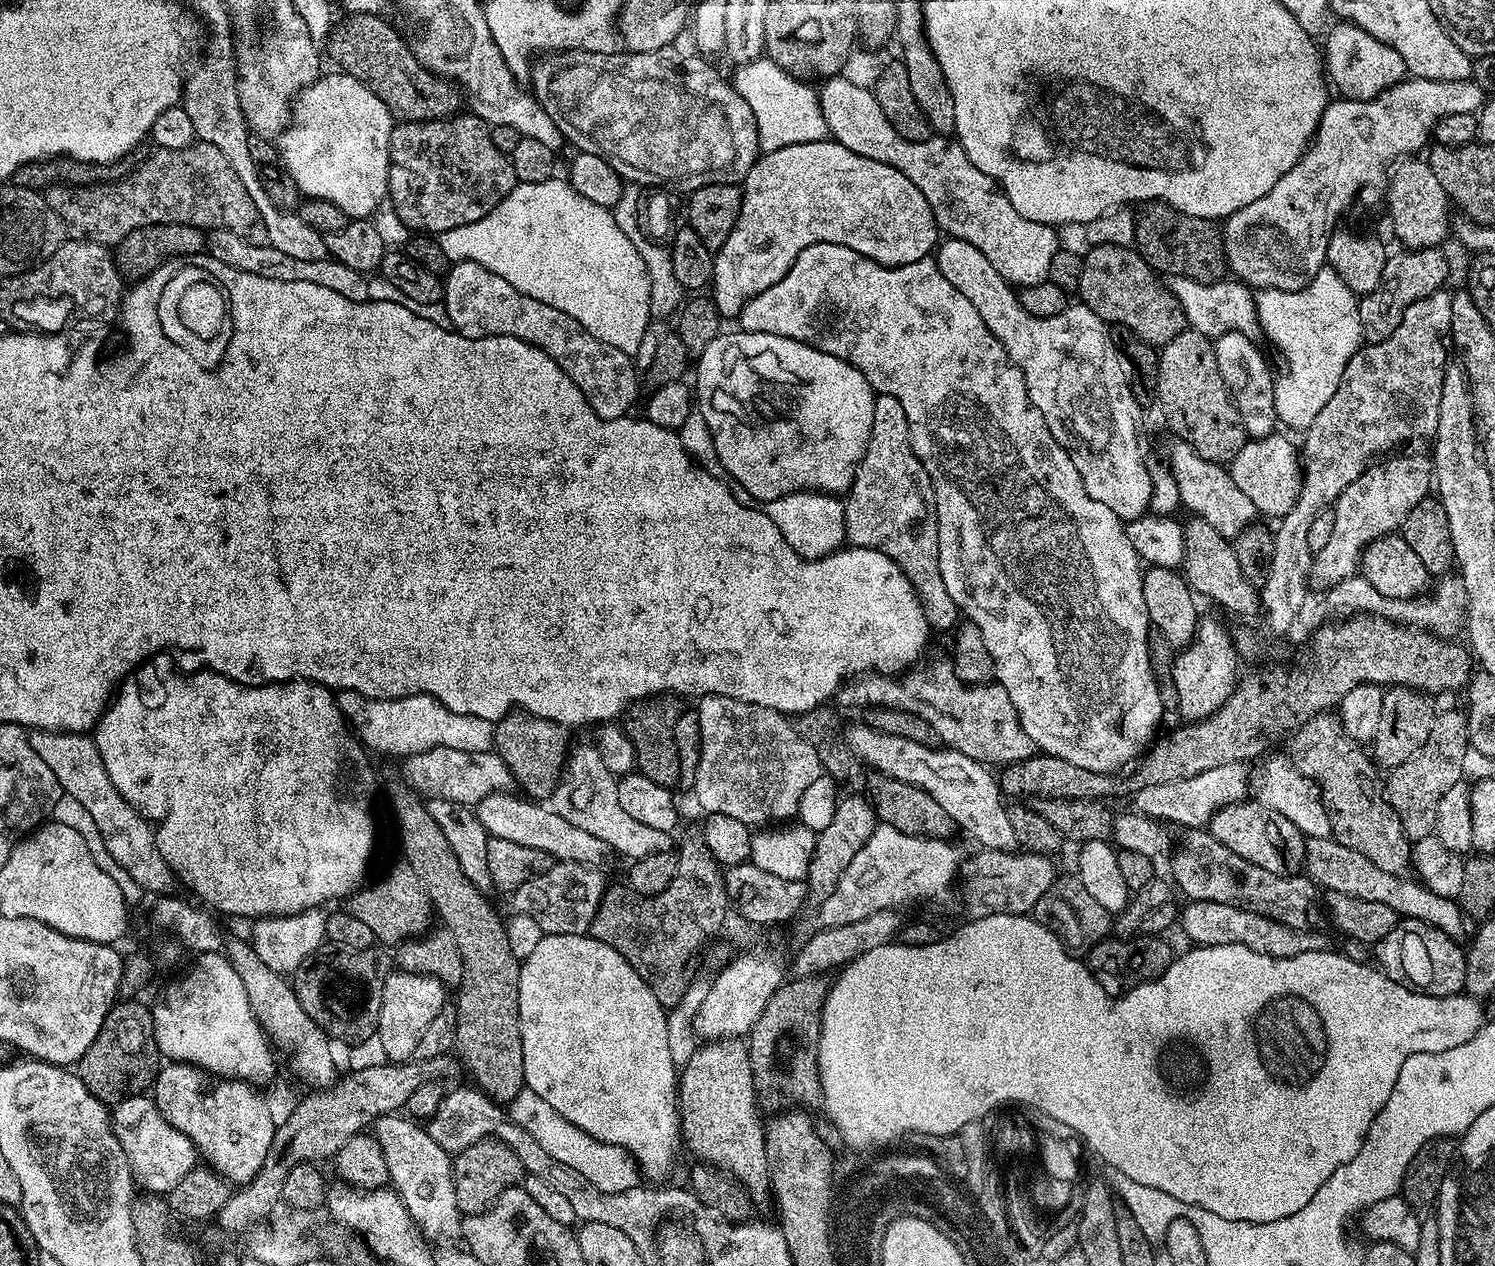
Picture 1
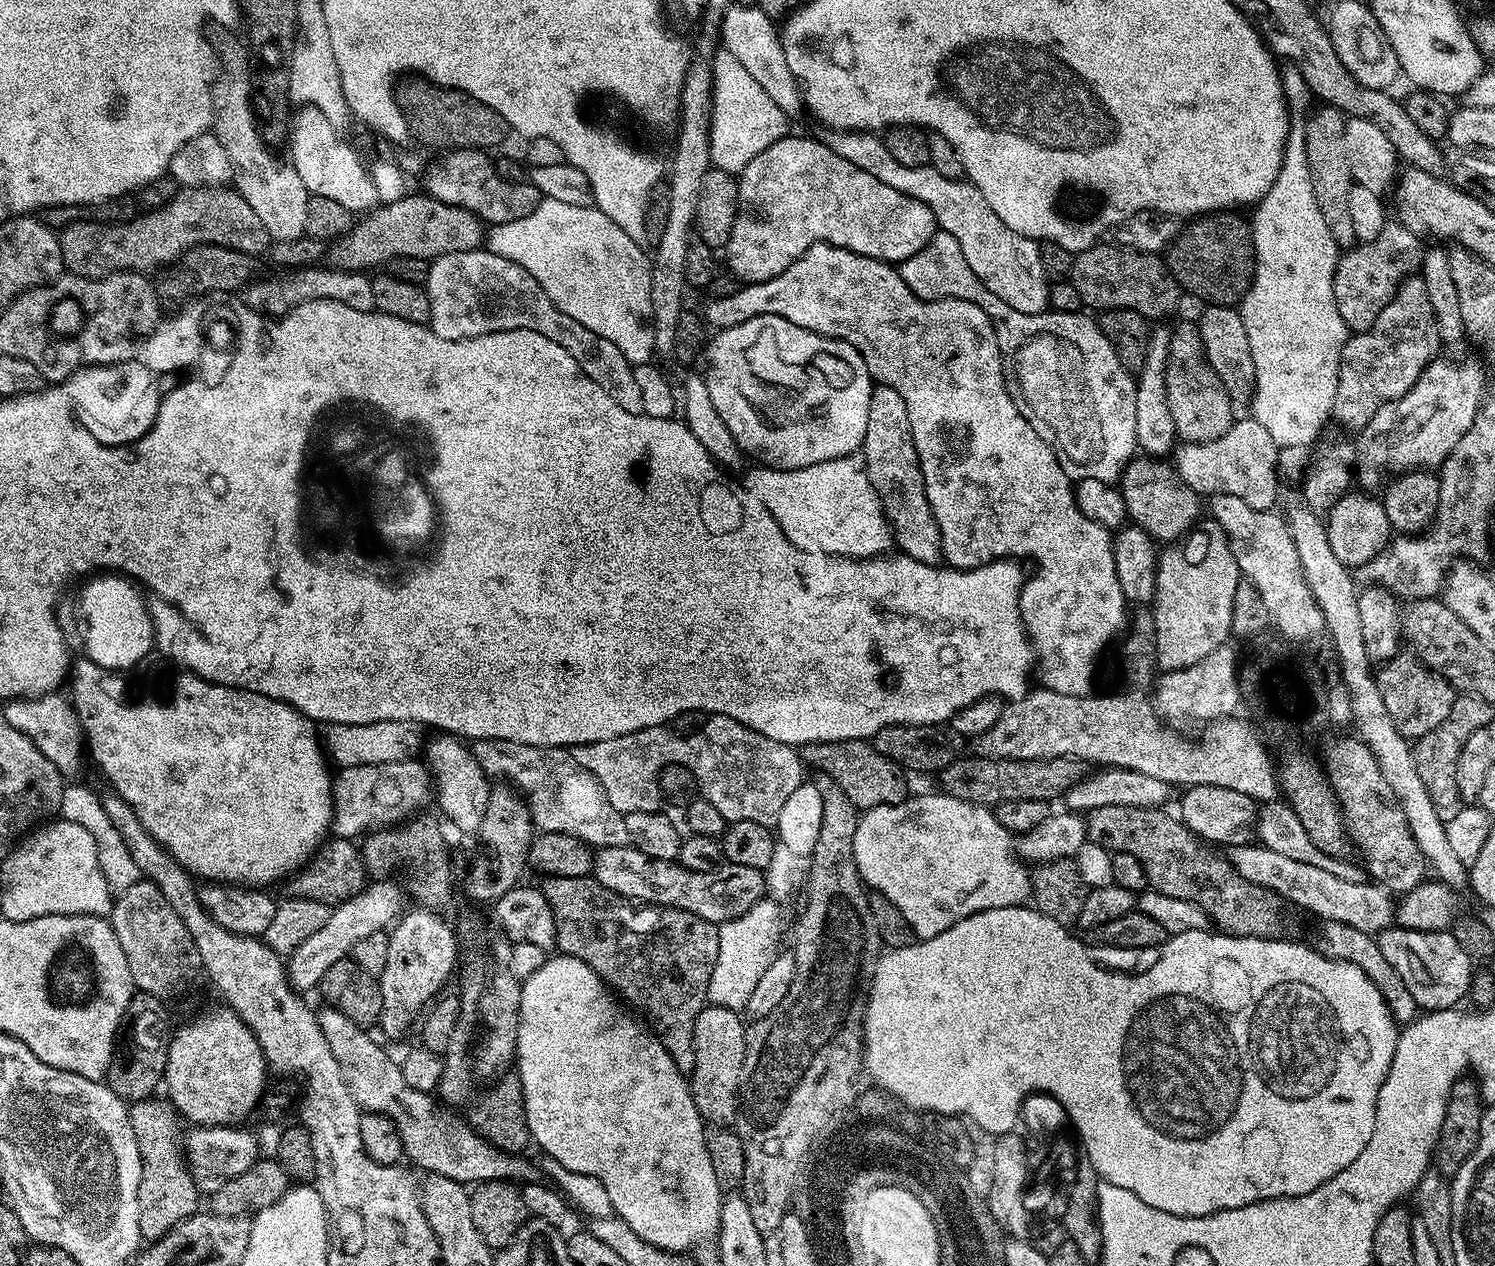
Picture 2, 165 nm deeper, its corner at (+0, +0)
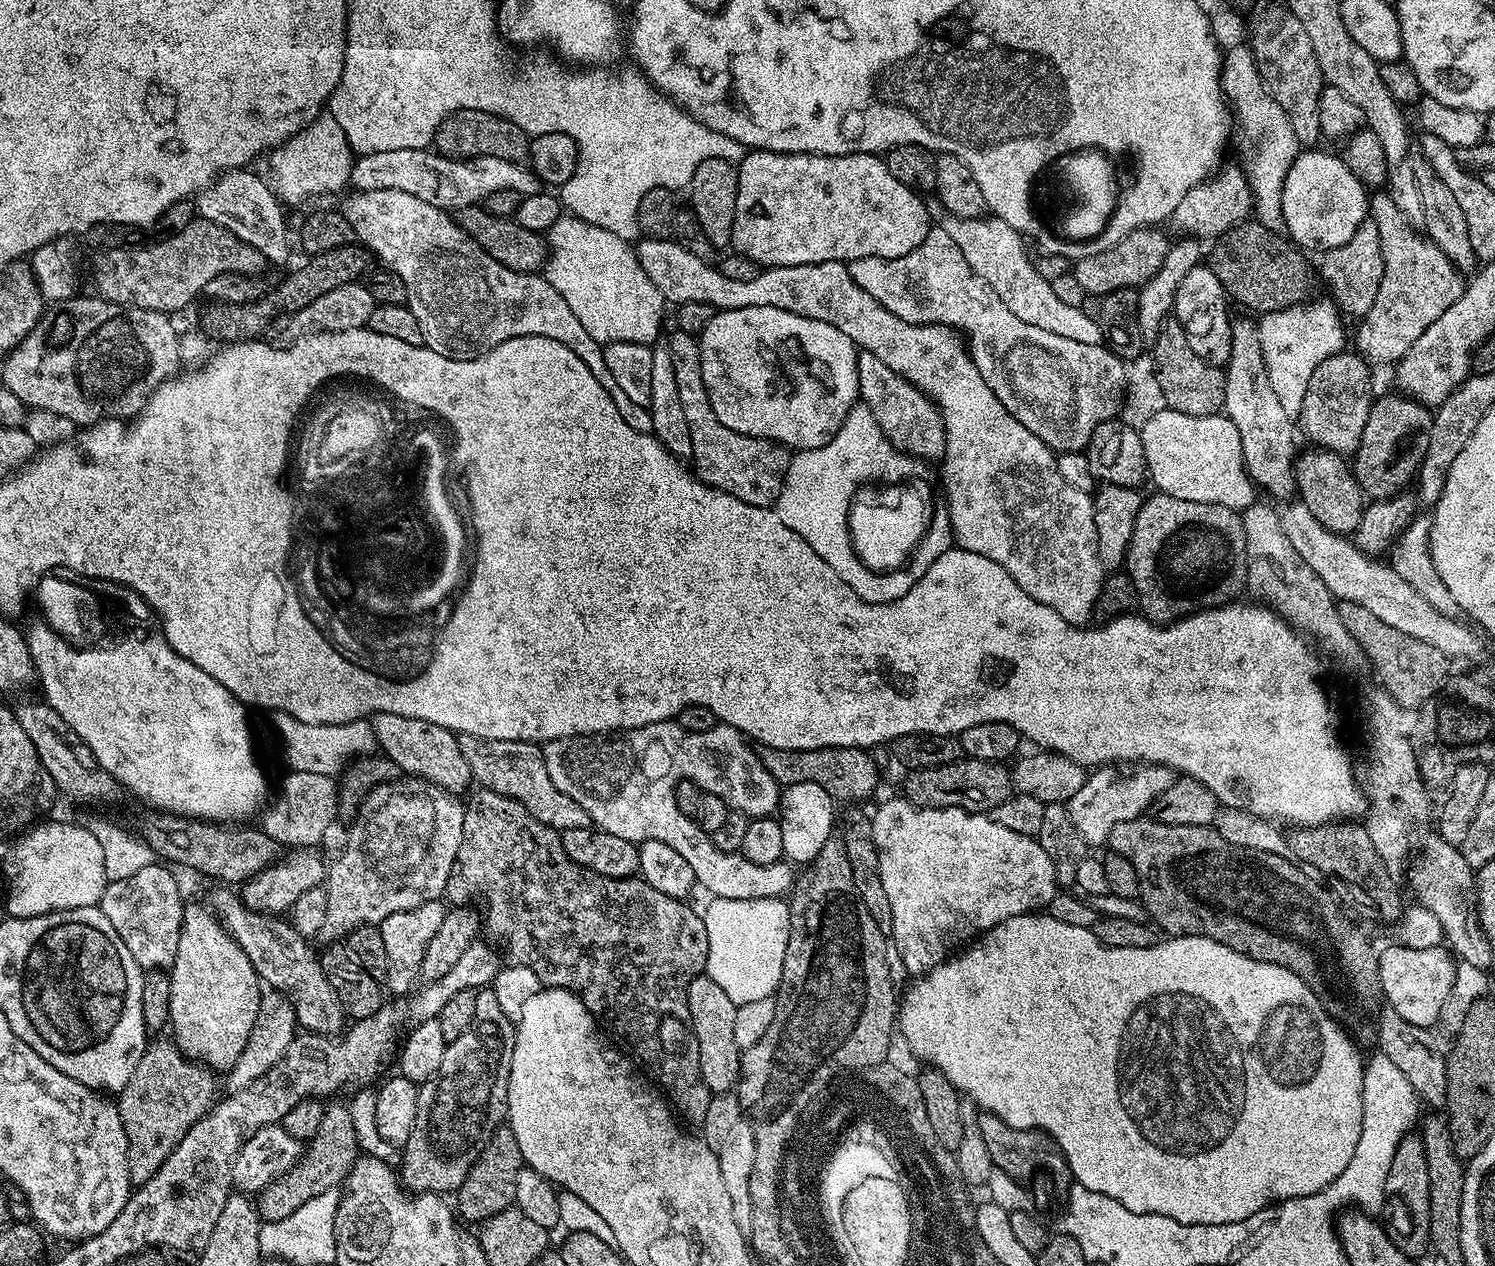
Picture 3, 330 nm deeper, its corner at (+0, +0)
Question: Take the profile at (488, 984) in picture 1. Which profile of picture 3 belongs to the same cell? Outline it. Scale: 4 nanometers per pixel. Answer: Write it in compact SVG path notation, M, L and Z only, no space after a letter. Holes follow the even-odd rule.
M507 1126L497 1128L486 1150L482 1150L480 1157L474 1162L466 1182L462 1182L460 1191L455 1193L454 1208L459 1219L483 1222L489 1220L494 1214L513 1207L516 1202L514 1189L518 1187L516 1179L523 1167L525 1163L522 1150L518 1150L518 1138L514 1138L512 1129Z

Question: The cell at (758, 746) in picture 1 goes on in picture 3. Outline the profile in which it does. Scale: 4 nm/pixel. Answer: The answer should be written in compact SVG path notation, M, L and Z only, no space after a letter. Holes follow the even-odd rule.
M663 720L641 728L626 728L607 734L589 734L587 736L567 736L547 741L542 748L546 771L558 791L572 799L586 812L589 821L603 832L618 834L640 845L647 840L666 842L694 870L697 885L712 892L715 898L784 898L794 887L792 880L793 865L788 862L758 866L750 862L739 852L723 852L714 846L711 835L697 826L693 817L682 814L676 801L676 784L679 780L692 780L701 792L718 794L729 809L744 812L750 818L771 816L777 811L782 788L760 761L760 752L742 733L728 724L716 723L705 732L684 733L675 722Z

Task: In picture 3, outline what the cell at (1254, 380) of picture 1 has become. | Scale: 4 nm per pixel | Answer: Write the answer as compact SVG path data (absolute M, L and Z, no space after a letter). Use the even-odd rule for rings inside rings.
M1211 266L1191 268L1186 278L1182 278L1182 286L1178 286L1174 309L1175 323L1182 326L1186 342L1190 342L1194 354L1198 354L1198 358L1208 364L1224 366L1230 358L1233 317L1228 316L1228 304L1230 305L1230 297Z

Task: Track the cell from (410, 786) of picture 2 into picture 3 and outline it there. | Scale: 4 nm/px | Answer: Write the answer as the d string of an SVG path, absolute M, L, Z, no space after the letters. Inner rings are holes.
M285 771L285 776L280 780L280 789L275 789L274 795L267 801L266 807L259 813L258 827L274 842L288 850L312 850L316 843L328 832L332 823L337 823L337 808L339 806L339 794L337 781L326 774L306 774L305 772Z

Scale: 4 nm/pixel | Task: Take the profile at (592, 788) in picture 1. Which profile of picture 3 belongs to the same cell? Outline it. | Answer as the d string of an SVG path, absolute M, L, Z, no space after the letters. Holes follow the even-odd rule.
M461 733L457 740L473 779L486 789L514 798L532 817L556 831L589 827L588 815L576 802L558 791L546 771L541 747L525 740L490 740Z

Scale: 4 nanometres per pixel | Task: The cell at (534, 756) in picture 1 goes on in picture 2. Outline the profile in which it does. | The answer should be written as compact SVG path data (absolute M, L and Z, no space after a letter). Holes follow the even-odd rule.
M497 783L489 791L486 814L478 833L480 849L468 868L468 892L480 904L491 905L502 898L511 888L517 887L524 876L524 868L529 867L528 851L532 845L534 825L531 810L524 797L507 783Z

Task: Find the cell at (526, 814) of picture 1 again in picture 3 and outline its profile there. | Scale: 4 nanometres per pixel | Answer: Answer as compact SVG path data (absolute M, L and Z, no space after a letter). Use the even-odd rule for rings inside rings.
M377 712L371 717L370 723L376 748L391 762L396 762L404 774L419 776L421 780L428 780L453 794L467 793L473 787L470 765L462 758L457 733L442 726L434 726L434 722L426 722L422 718L402 718L402 714Z

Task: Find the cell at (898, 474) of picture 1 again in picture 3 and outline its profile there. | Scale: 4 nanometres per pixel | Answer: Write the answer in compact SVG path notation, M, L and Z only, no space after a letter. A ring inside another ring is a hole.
M861 351L857 355L856 361L858 362L859 399L870 410L874 422L884 431L884 436L890 441L892 447L897 452L906 452L908 455L916 457L921 462L939 461L944 455L944 423L936 403L925 392L918 390L918 386L911 384L905 376L890 370L890 366L886 366L886 362L881 362L875 354Z

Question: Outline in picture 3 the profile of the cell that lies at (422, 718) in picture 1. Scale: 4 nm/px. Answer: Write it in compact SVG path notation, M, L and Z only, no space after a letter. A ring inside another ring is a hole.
M278 712L275 713L274 720L276 720L276 732L284 743L284 756L288 759L287 767L293 772L326 774L336 778L353 760L369 755L376 748L374 732L367 719L345 724L311 724L298 722L298 718L285 712Z

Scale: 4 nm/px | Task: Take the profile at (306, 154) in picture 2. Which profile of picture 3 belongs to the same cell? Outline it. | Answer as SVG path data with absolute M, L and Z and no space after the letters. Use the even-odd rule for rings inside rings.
M370 190L369 192L351 193L352 197L342 205L344 217L354 226L354 234L357 241L369 253L380 260L383 267L389 268L402 282L406 282L406 294L408 295L408 308L418 318L418 326L422 330L424 347L434 350L434 354L442 354L442 358L454 358L455 360L473 360L498 346L502 342L510 342L510 338L522 338L523 336L541 336L542 338L554 338L554 342L562 342L562 346L570 346L586 366L606 386L610 398L614 398L614 406L618 406L618 414L629 424L633 430L639 432L651 432L652 419L646 408L638 406L638 402L630 402L630 398L621 388L618 382L606 370L606 358L604 349L594 338L590 338L570 310L566 298L554 290L554 286L543 275L531 272L515 272L502 262L490 258L466 230L462 230L455 219L445 209L438 206L430 206L430 202L422 202L422 198L414 198L414 194L402 194L400 190Z

